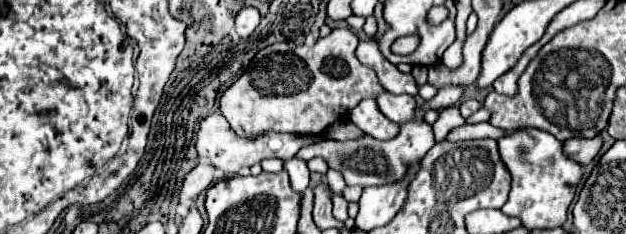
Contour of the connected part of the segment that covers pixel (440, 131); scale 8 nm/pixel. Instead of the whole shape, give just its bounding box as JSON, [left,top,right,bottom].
[433,107,465,141]

